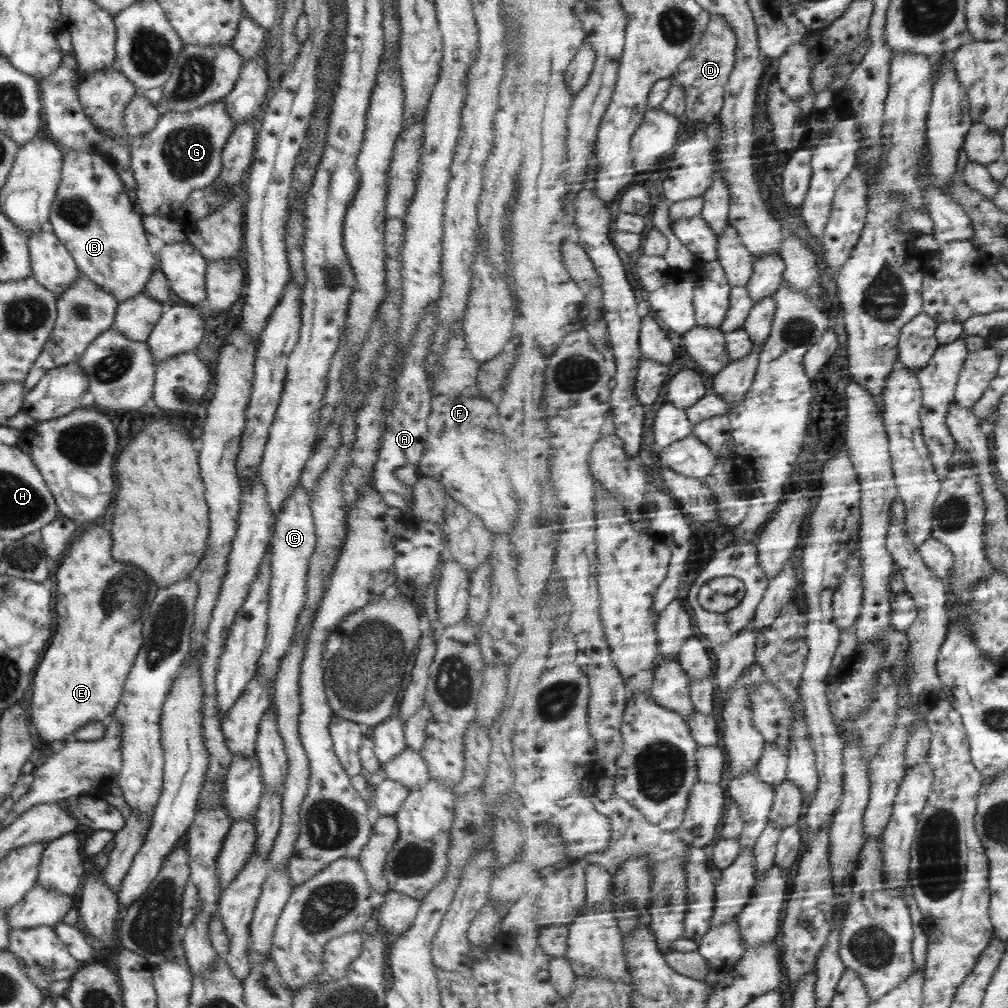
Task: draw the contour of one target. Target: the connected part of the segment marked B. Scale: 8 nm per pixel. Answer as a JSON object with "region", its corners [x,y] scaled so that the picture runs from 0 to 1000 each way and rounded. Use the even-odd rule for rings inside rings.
{"region":[[[67,148],[62,156],[61,175],[54,200],[50,203],[49,223],[71,253],[78,270],[100,287],[111,291],[117,297],[117,302],[141,291],[153,267],[157,266],[158,258],[149,248],[141,214],[133,209],[133,202],[127,195],[127,188],[121,182],[117,169],[111,165],[111,160],[105,159],[99,152]]]}

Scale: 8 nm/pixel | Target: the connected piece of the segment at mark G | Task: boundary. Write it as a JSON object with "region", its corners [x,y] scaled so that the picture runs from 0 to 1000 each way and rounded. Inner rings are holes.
{"region":[[[218,99],[185,111],[167,109],[148,132],[130,137],[130,168],[142,212],[165,214],[179,206],[188,190],[212,182],[220,169],[220,149],[233,127]]]}

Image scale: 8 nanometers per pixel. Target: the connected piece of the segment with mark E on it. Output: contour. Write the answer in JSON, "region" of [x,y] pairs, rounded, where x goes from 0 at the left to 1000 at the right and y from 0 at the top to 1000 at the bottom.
{"region":[[[89,522],[79,534],[73,534],[69,539],[56,565],[58,621],[48,645],[44,647],[44,653],[36,663],[30,702],[32,722],[48,737],[72,733],[73,725],[87,715],[107,715],[121,691],[123,676],[141,643],[141,617],[145,615],[143,605],[147,605],[157,581],[143,565],[111,556],[109,544],[109,528],[101,522]]]}

